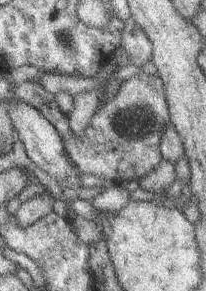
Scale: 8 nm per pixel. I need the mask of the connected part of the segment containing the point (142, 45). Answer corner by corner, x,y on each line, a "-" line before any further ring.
128,18
121,31
120,47
128,55
128,63
142,67
151,60
150,40
141,32
140,28

